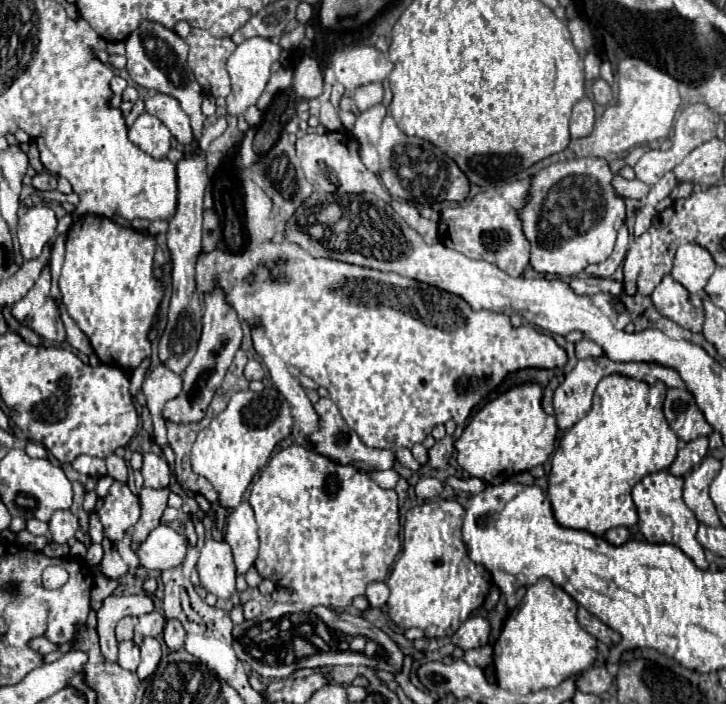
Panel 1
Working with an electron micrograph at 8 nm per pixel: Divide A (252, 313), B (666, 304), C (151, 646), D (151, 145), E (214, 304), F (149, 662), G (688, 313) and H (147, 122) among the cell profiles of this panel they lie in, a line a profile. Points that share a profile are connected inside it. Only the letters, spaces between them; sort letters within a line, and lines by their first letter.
A
B G
C F
D H
E

